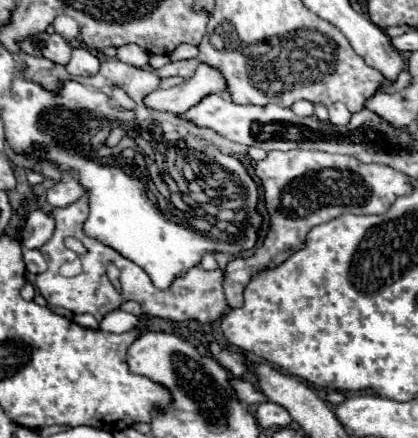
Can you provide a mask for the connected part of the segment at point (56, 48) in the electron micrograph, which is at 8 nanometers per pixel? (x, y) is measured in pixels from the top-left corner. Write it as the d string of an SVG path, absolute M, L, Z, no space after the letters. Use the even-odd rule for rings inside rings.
M38 33L34 37L26 37L24 41L18 43L18 47L24 51L24 53L30 53L30 55L36 55L36 57L46 57L46 59L52 59L54 63L60 63L60 65L66 65L68 59L70 59L70 53L72 53L72 47L70 43L60 37L58 33Z

